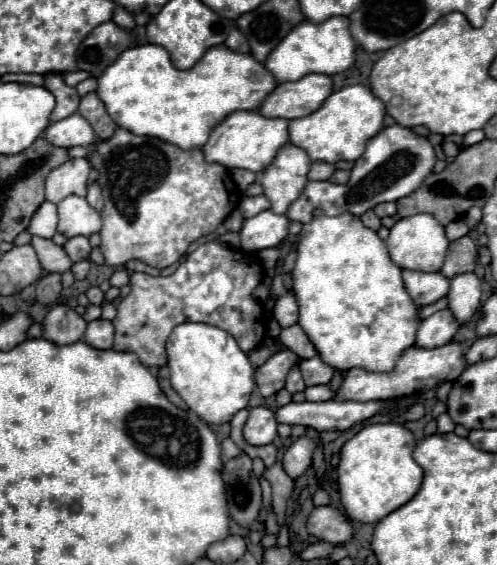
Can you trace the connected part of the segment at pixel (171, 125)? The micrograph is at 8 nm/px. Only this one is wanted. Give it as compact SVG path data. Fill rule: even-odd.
M159 44L127 48L99 76L97 96L111 120L137 134L175 144L179 148L201 148L215 124L235 110L257 110L261 100L277 86L275 78L253 60L251 54L229 52L223 44L209 48L189 70L173 68L169 54Z

